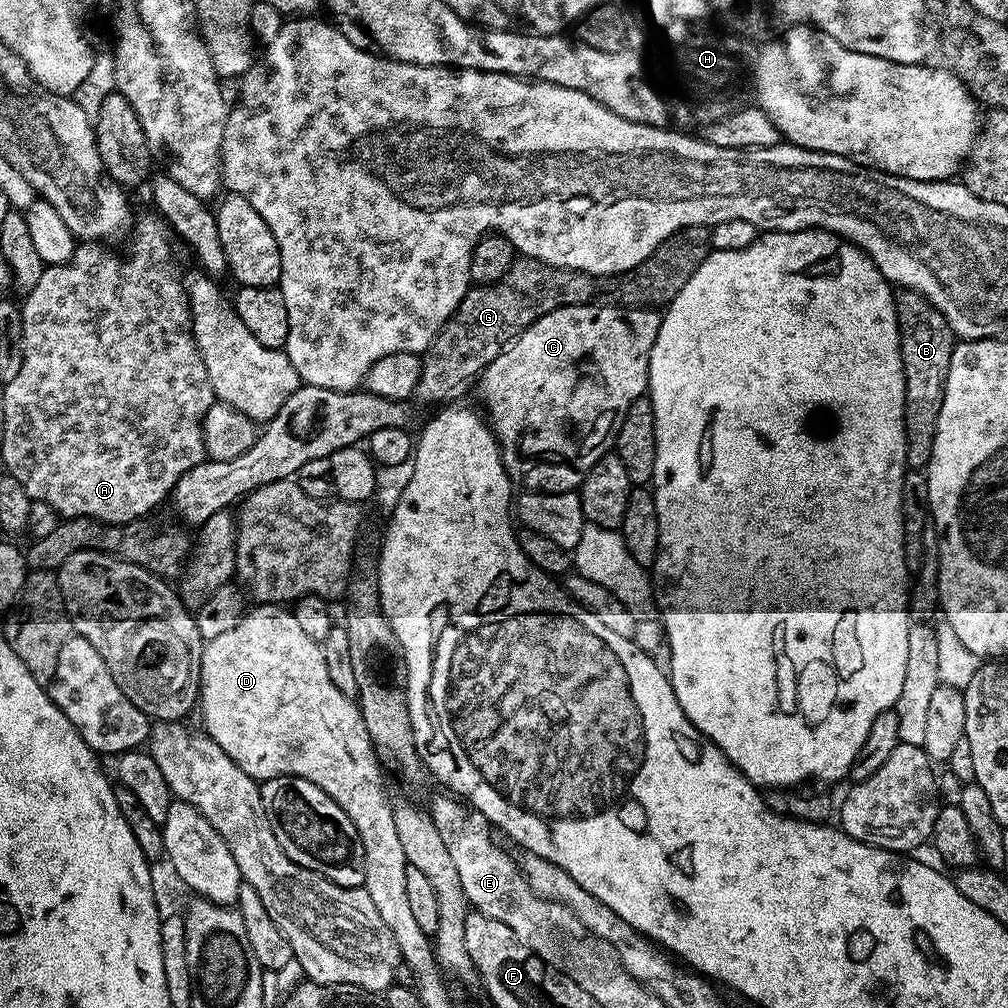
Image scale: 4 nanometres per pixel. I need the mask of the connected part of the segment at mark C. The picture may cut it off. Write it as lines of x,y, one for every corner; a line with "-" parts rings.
594,303
567,304
558,310
550,310
550,314
542,314
542,318
538,318
526,330
519,332
480,373
478,383
480,383
480,400
485,408
483,411
486,413
492,433
496,436
496,443
500,446
500,456
504,460
504,468
513,485
524,490
542,492
570,492
579,489
586,474
615,445
616,435
622,426
626,410
630,410
634,401
647,393
650,350
660,329
661,313
652,306
632,306
627,309
629,312
619,312
618,309
619,307
616,306
601,306
599,303

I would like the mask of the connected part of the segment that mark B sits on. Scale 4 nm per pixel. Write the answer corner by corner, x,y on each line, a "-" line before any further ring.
900,288
895,293
896,321
900,339
900,357
904,371
904,425
906,426
906,458
908,468
927,469
934,450
934,434
938,430
938,414
942,414
942,398
946,374
950,370
950,354
954,333
946,318
925,300
922,294

